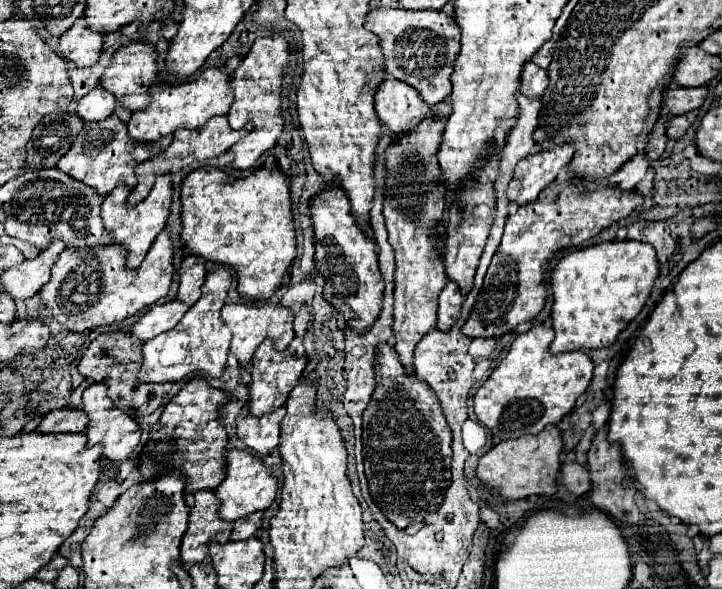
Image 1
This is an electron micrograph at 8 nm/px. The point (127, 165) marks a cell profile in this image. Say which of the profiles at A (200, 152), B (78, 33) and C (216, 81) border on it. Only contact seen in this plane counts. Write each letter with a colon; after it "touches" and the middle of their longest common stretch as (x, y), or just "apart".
A: touches (135, 170)
B: apart
C: touches (133, 138)

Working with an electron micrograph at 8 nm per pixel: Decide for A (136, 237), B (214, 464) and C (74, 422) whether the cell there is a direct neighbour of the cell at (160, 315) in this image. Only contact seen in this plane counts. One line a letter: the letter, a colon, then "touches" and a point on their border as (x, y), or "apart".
A: apart
B: apart
C: apart

